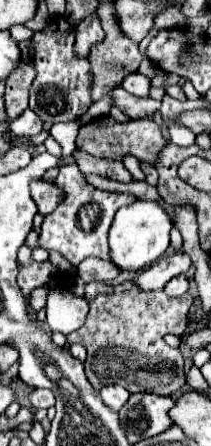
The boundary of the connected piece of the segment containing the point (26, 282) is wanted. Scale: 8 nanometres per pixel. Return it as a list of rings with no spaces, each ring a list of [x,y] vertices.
[[[22,245],[18,251],[18,287],[26,299],[28,319],[36,321],[36,311],[30,307],[30,293],[36,287],[44,287],[58,269],[52,263],[38,263],[32,259],[32,249],[28,245]]]

